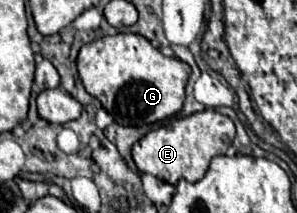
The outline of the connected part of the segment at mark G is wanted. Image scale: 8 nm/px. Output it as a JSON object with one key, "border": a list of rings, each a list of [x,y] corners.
{"border":[[[117,33],[81,47],[77,57],[79,79],[89,95],[99,99],[103,109],[119,125],[141,127],[177,115],[185,101],[189,65],[177,57],[165,57],[145,37]]]}

